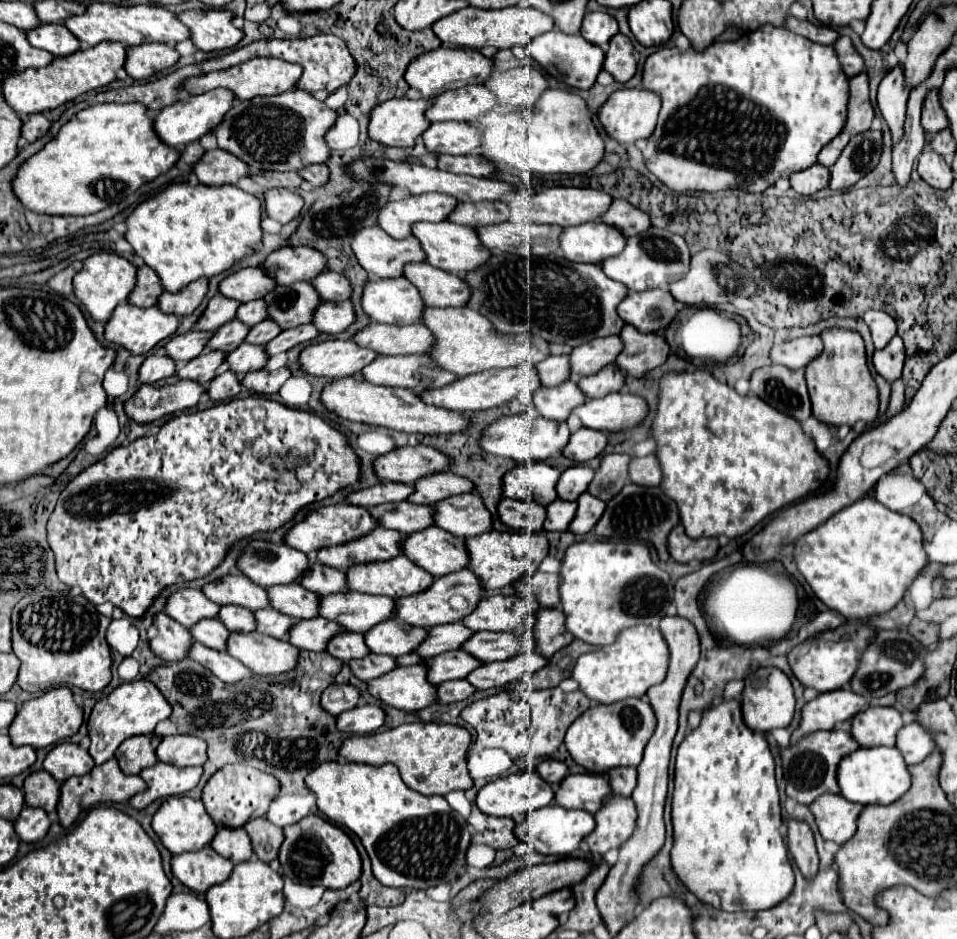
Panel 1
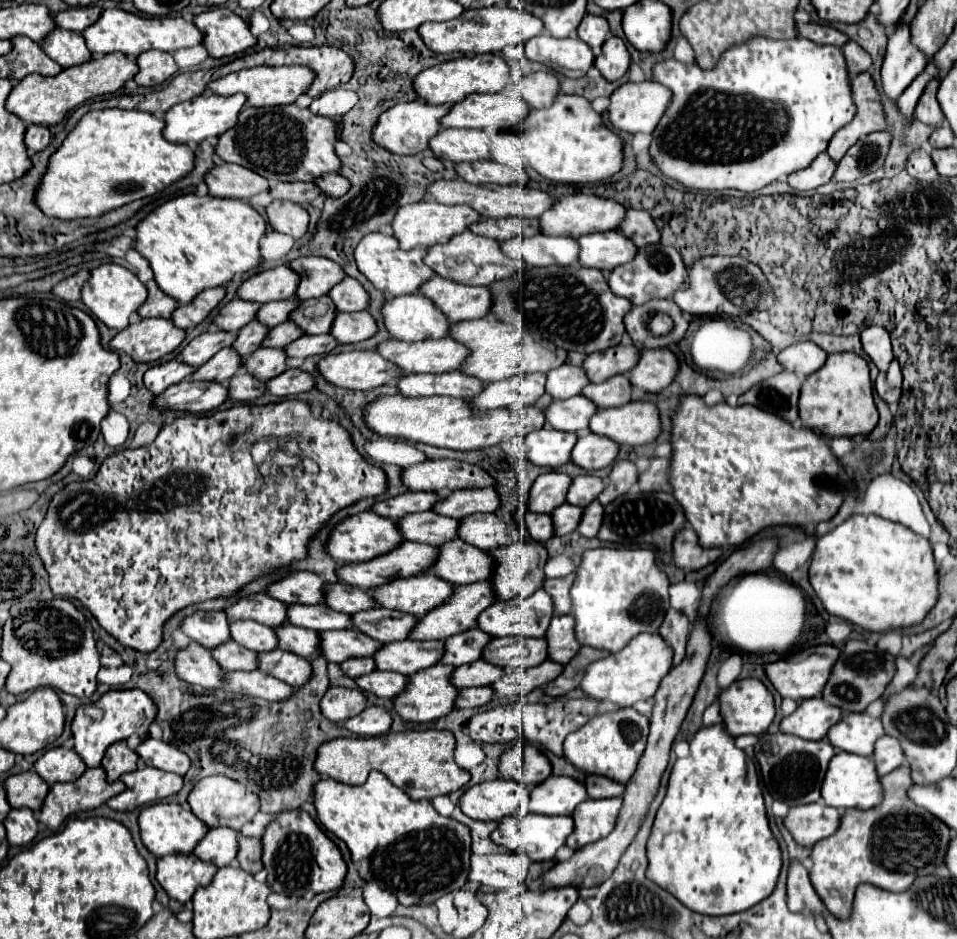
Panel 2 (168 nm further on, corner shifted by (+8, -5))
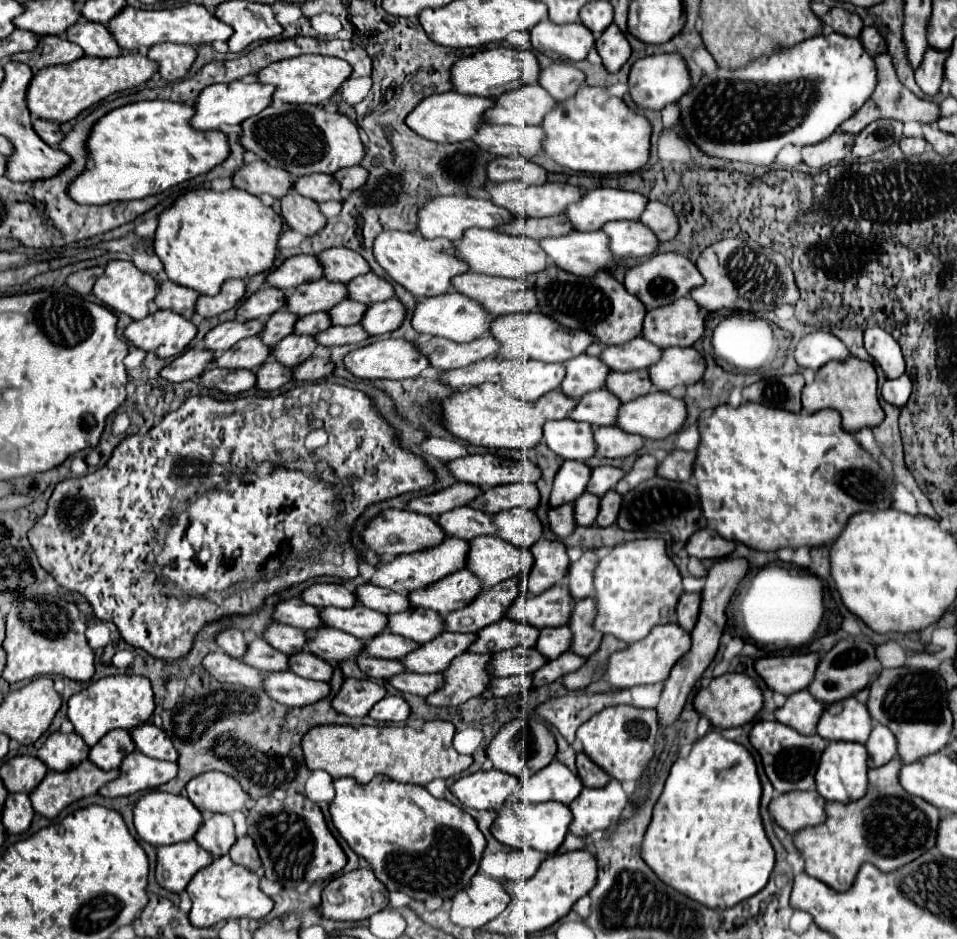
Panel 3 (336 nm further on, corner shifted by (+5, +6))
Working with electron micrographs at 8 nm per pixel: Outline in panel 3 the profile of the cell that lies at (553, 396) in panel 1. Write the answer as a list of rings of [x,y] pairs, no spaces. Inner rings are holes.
[[[607,388],[599,392],[591,392],[577,400],[577,408],[569,414],[571,420],[589,422],[591,426],[613,426],[617,422],[617,412],[621,408],[621,400],[611,394]]]

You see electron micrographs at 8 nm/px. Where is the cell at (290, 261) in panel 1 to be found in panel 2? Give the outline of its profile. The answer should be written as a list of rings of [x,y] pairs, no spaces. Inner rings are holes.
[[[298,257],[288,265],[300,275],[296,289],[296,297],[300,301],[326,295],[330,287],[334,287],[344,277],[342,267],[326,257]]]

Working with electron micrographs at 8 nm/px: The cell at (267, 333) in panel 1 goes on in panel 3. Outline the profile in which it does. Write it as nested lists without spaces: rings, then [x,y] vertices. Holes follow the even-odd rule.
[[[317,312],[311,316],[303,316],[295,324],[295,334],[319,334],[331,326],[331,318],[327,312]]]

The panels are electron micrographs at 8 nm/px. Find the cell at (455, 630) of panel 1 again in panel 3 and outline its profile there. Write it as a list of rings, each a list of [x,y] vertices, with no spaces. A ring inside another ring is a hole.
[[[505,618],[499,624],[491,624],[483,628],[483,632],[479,632],[477,636],[479,640],[471,646],[471,652],[495,654],[517,646],[527,646],[527,648],[535,646],[539,638],[539,628]]]

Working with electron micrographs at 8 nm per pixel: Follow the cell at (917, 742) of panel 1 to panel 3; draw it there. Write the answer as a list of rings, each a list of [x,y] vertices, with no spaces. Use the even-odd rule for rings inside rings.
[[[875,724],[865,748],[869,752],[869,766],[877,768],[887,764],[895,754],[897,754],[897,744],[895,744],[895,736],[889,728],[883,728],[881,724]]]

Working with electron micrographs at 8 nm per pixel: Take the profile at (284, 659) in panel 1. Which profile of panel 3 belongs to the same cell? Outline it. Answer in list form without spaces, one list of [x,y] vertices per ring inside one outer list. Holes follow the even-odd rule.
[[[299,652],[289,656],[291,660],[291,670],[303,678],[311,678],[311,680],[321,680],[321,682],[329,682],[333,676],[333,666],[325,660],[321,660],[319,656],[311,654],[311,652]]]

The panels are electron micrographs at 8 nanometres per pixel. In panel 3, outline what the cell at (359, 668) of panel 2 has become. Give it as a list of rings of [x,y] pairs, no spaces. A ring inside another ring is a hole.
[[[363,656],[363,660],[357,660],[359,668],[375,680],[389,680],[397,674],[407,672],[407,668],[401,662],[393,662],[393,660],[379,660],[379,658],[371,658],[371,656]]]

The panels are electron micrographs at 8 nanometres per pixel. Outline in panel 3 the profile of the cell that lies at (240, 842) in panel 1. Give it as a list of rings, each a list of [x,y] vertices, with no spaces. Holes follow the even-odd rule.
[[[213,814],[199,826],[195,840],[201,848],[211,852],[215,858],[227,854],[229,848],[235,844],[233,820],[227,814]]]

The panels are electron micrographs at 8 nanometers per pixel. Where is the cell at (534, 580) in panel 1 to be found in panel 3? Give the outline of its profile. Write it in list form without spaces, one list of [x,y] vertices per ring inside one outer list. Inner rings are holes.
[[[587,550],[577,562],[569,566],[569,574],[567,574],[569,590],[575,600],[581,600],[593,594],[593,572],[595,572],[597,562],[599,558],[595,550]]]

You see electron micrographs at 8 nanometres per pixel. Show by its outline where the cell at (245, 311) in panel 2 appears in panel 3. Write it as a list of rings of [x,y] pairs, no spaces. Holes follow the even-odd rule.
[[[263,286],[259,292],[255,292],[251,298],[247,298],[237,308],[237,318],[241,320],[267,320],[271,314],[285,308],[285,292],[279,288]]]

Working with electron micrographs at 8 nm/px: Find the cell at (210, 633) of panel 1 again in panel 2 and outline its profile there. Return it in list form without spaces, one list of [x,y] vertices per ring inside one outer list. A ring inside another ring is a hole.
[[[228,639],[226,643],[220,643],[220,647],[210,649],[212,657],[224,671],[252,671],[256,669],[256,653],[244,649],[236,641]]]

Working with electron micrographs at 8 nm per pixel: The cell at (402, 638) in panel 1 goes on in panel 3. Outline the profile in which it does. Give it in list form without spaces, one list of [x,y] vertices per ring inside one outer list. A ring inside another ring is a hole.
[[[445,632],[439,636],[439,640],[433,640],[431,644],[423,644],[415,656],[409,656],[407,660],[401,660],[407,664],[409,672],[419,672],[419,674],[437,674],[445,672],[451,662],[465,654],[469,646],[477,640],[475,634],[461,634],[461,632]]]

